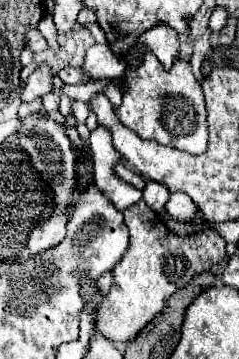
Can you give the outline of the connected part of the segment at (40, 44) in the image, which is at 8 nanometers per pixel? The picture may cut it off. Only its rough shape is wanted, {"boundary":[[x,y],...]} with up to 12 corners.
{"boundary":[[37,30],[26,34],[26,46],[34,52],[48,50],[46,38]]}

